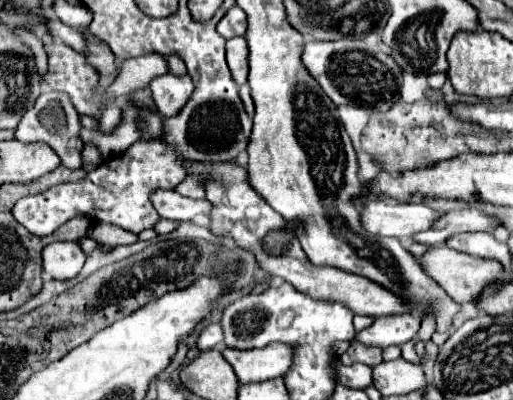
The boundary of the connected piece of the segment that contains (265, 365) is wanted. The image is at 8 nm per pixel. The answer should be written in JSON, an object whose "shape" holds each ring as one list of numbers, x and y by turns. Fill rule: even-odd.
{"shape":[[270,343,262,349,224,349,224,359,232,365,240,383,266,381,282,377,292,363,292,347,284,343]]}

